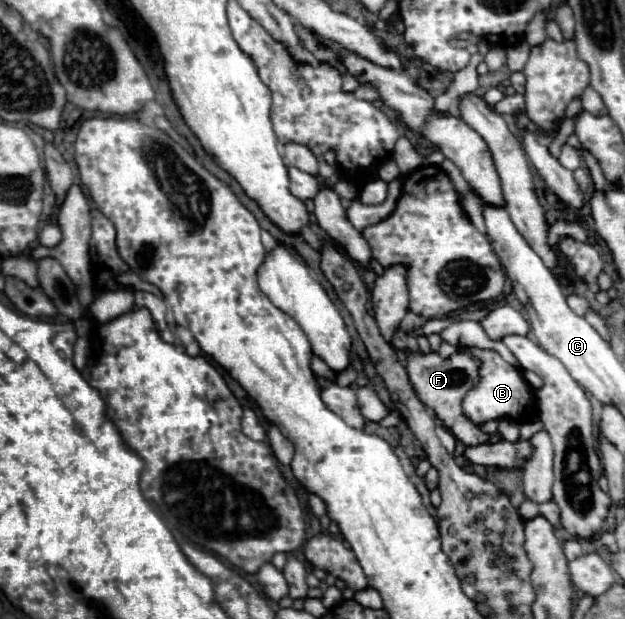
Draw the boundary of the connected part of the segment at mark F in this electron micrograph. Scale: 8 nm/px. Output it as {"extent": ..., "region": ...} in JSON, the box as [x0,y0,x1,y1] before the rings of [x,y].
{"extent":[406,350,490,446],"region":[[[456,350],[454,354],[450,354],[448,358],[442,358],[440,354],[436,352],[428,352],[428,354],[408,354],[408,364],[406,364],[406,370],[408,370],[408,376],[410,376],[410,382],[416,390],[416,396],[428,406],[434,410],[434,414],[442,420],[442,424],[456,436],[456,440],[464,442],[466,446],[478,446],[478,444],[484,444],[488,442],[490,434],[486,434],[482,430],[480,424],[474,424],[466,414],[464,414],[464,408],[462,408],[462,400],[464,396],[474,388],[478,386],[478,370],[480,370],[480,360],[474,358],[472,354],[464,352],[464,350]]]}

